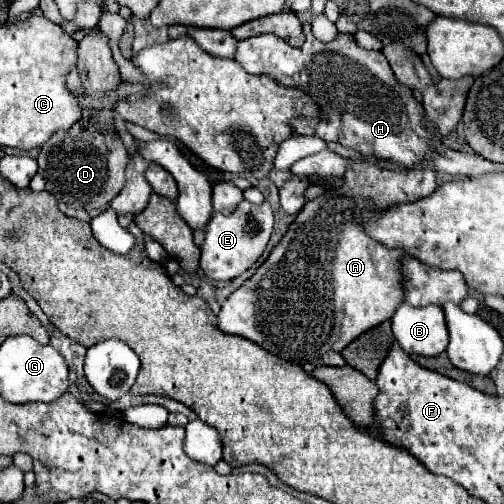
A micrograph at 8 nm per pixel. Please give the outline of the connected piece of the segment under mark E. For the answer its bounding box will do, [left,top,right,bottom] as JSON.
[200,201,274,281]

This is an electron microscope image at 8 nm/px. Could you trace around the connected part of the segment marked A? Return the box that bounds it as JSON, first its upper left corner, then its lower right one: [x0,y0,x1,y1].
[218,161,436,365]

